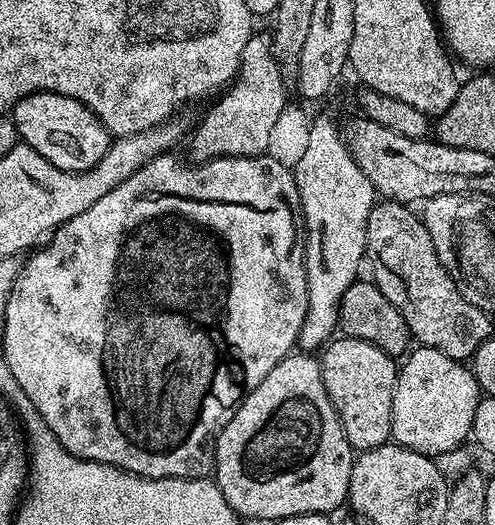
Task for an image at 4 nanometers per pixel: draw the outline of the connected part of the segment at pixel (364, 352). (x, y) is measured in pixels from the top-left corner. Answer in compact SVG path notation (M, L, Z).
M345 335L333 339L323 349L319 361L326 394L330 394L330 402L334 402L334 410L353 449L367 450L389 443L397 361L370 342Z

